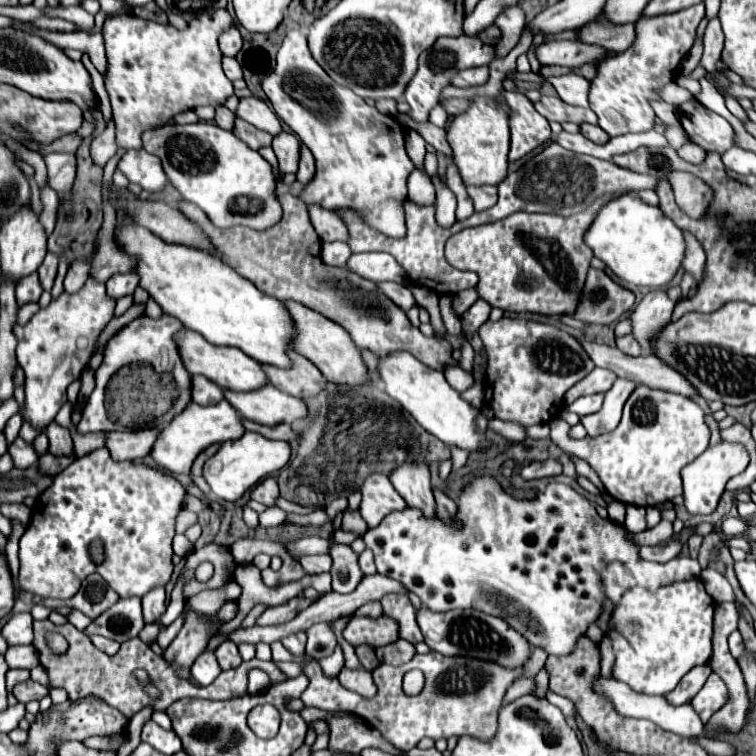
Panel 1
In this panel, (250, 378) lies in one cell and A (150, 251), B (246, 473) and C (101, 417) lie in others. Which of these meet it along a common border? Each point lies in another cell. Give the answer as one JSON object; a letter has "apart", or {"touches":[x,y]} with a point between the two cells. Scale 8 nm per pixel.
{"A":{"touches":[224,345]},"B":"apart","C":{"touches":[180,355]}}

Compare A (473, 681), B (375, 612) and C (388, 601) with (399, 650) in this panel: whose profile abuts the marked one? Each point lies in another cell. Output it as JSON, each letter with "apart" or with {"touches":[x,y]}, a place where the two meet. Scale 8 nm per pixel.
{"A":{"touches":[399,664]},"B":"apart","C":{"touches":[406,640]}}

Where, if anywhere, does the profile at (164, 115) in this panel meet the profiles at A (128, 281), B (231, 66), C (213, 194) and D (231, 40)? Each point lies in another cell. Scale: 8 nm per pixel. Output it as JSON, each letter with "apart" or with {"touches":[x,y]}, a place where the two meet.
{"A":"apart","B":{"touches":[223,70]},"C":{"touches":[150,129]},"D":{"touches":[220,35]}}

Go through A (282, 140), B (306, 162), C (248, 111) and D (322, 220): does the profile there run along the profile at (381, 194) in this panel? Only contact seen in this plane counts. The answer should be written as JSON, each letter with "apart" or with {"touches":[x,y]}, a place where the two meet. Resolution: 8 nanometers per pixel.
{"A":{"touches":[297,137]},"B":{"touches":[314,162]},"C":{"touches":[276,114]},"D":{"touches":[321,205]}}

